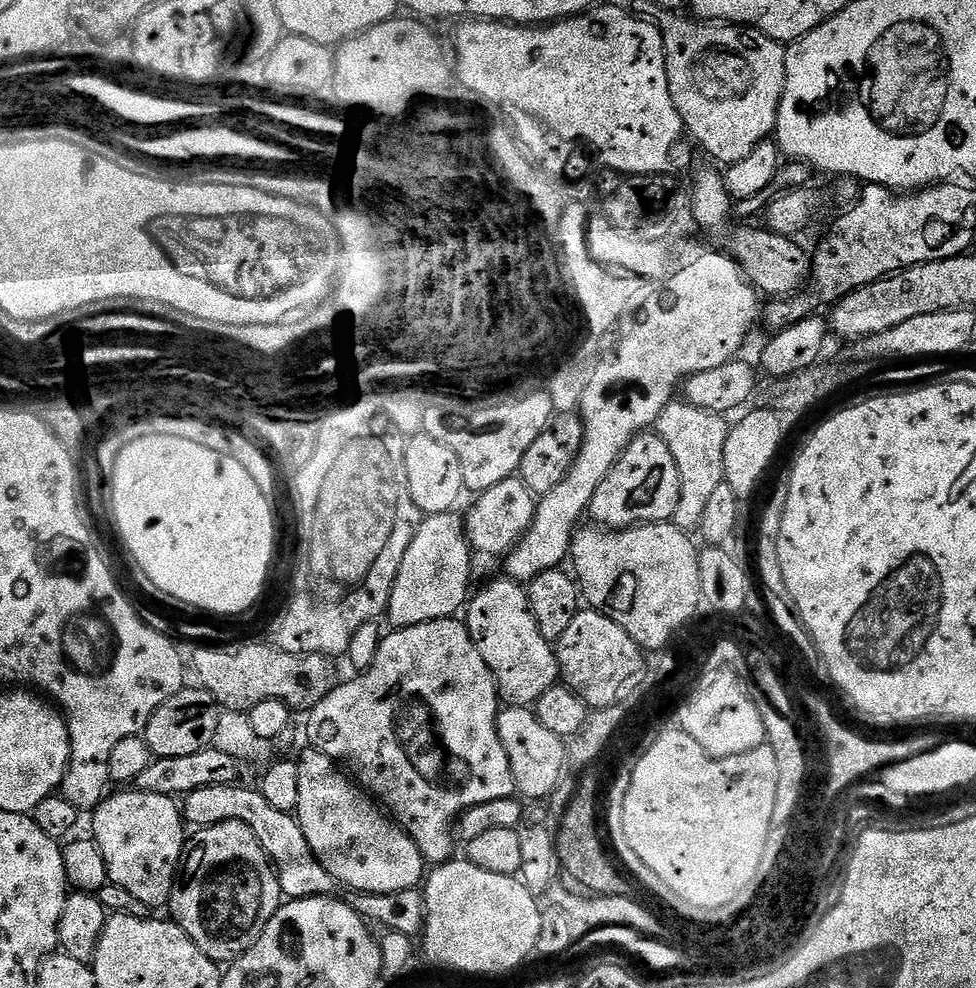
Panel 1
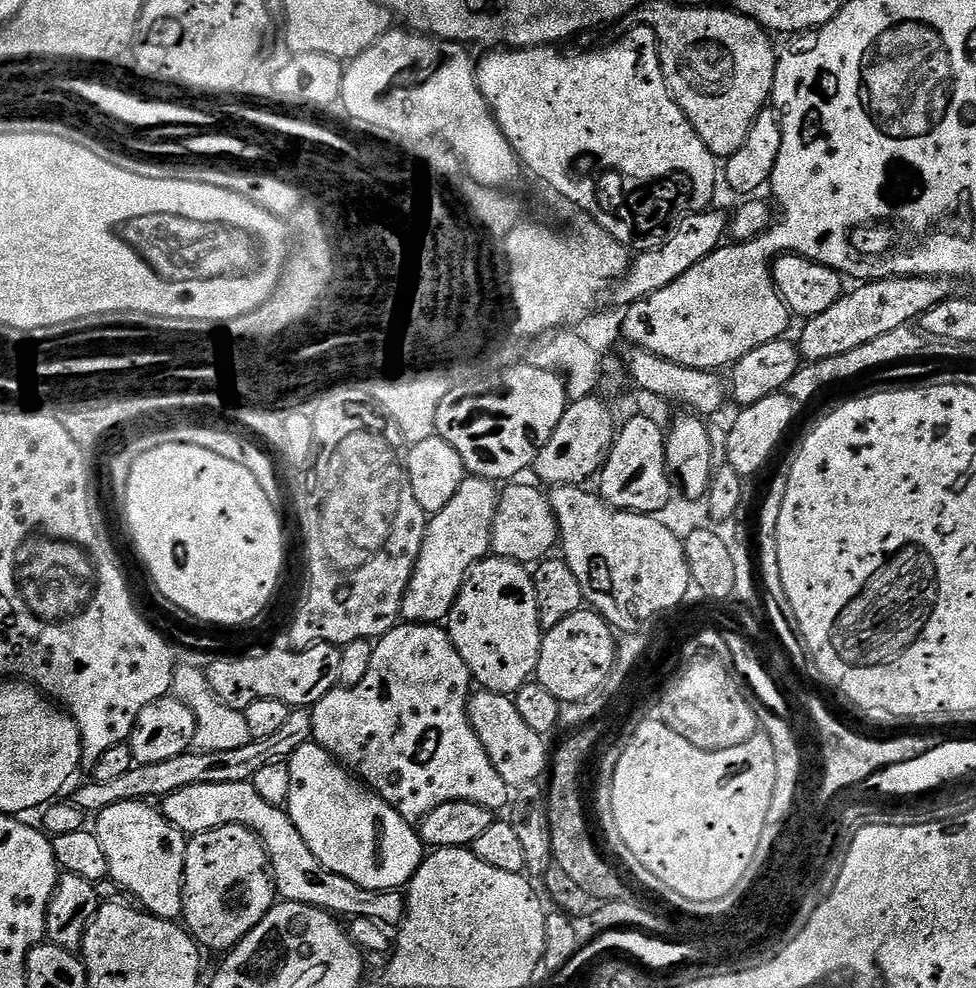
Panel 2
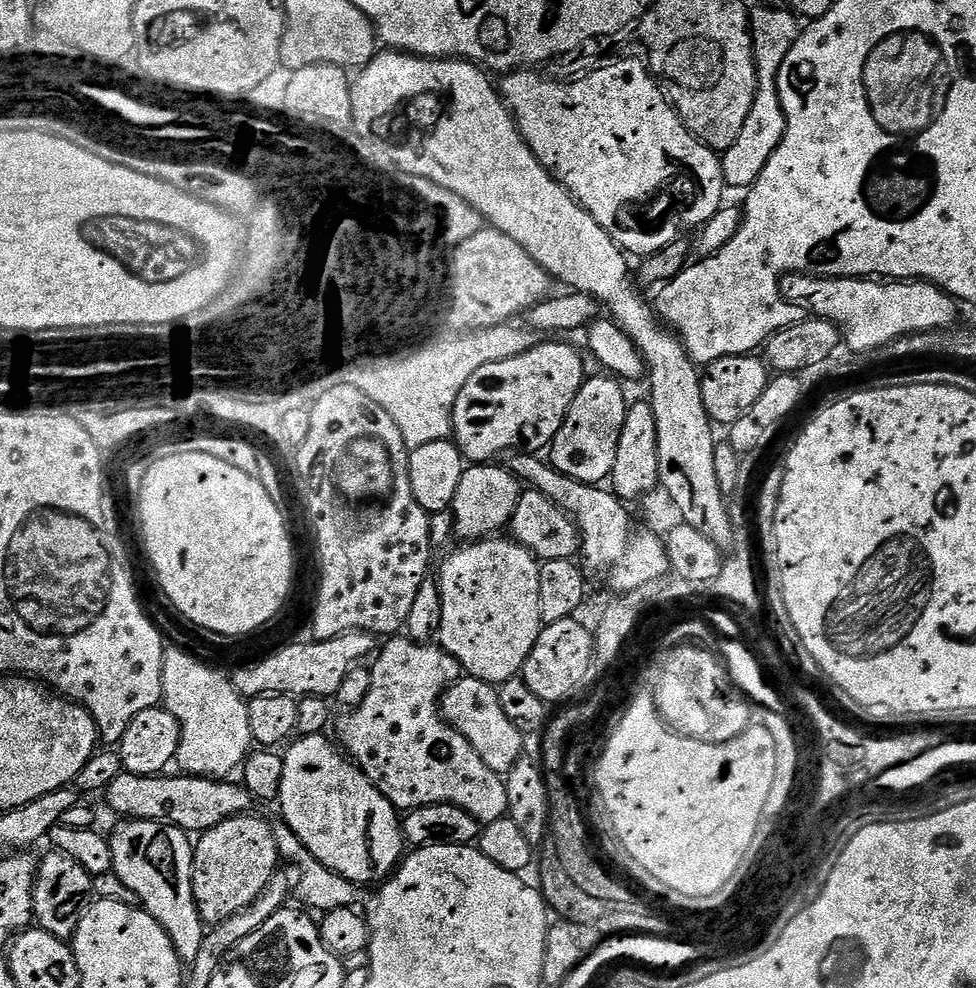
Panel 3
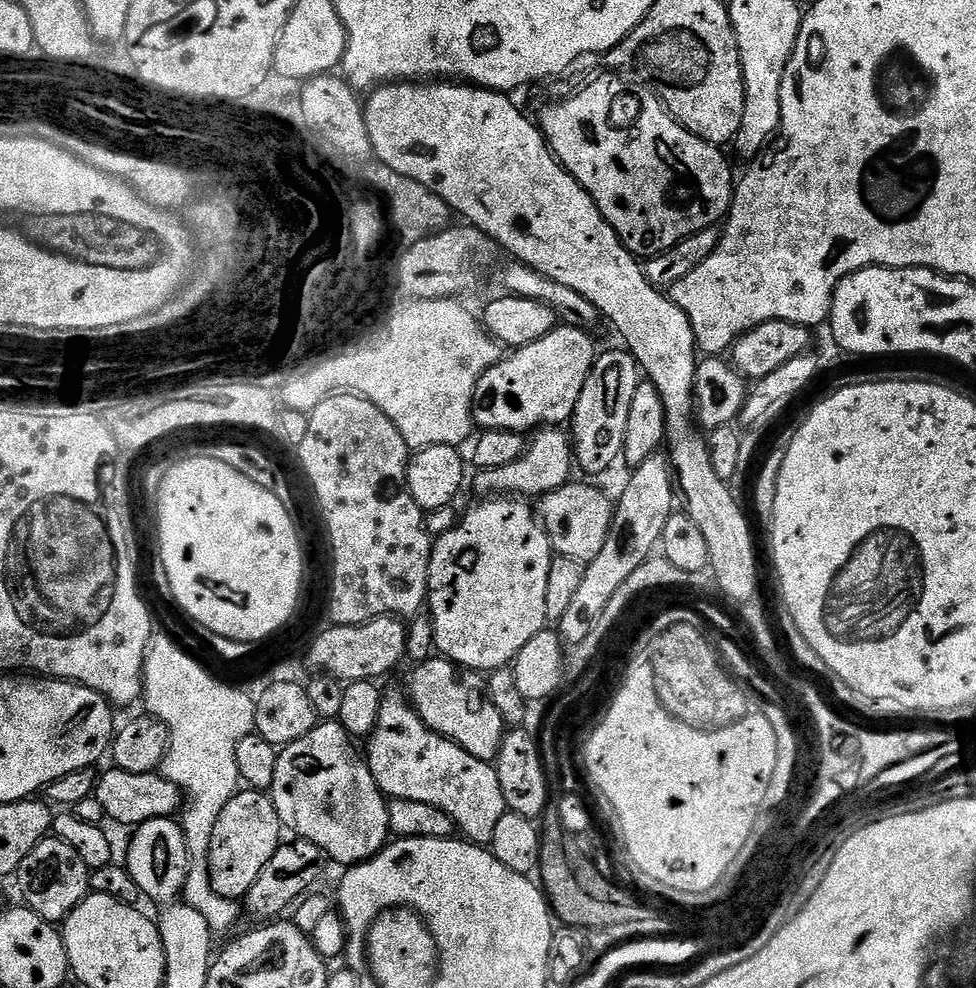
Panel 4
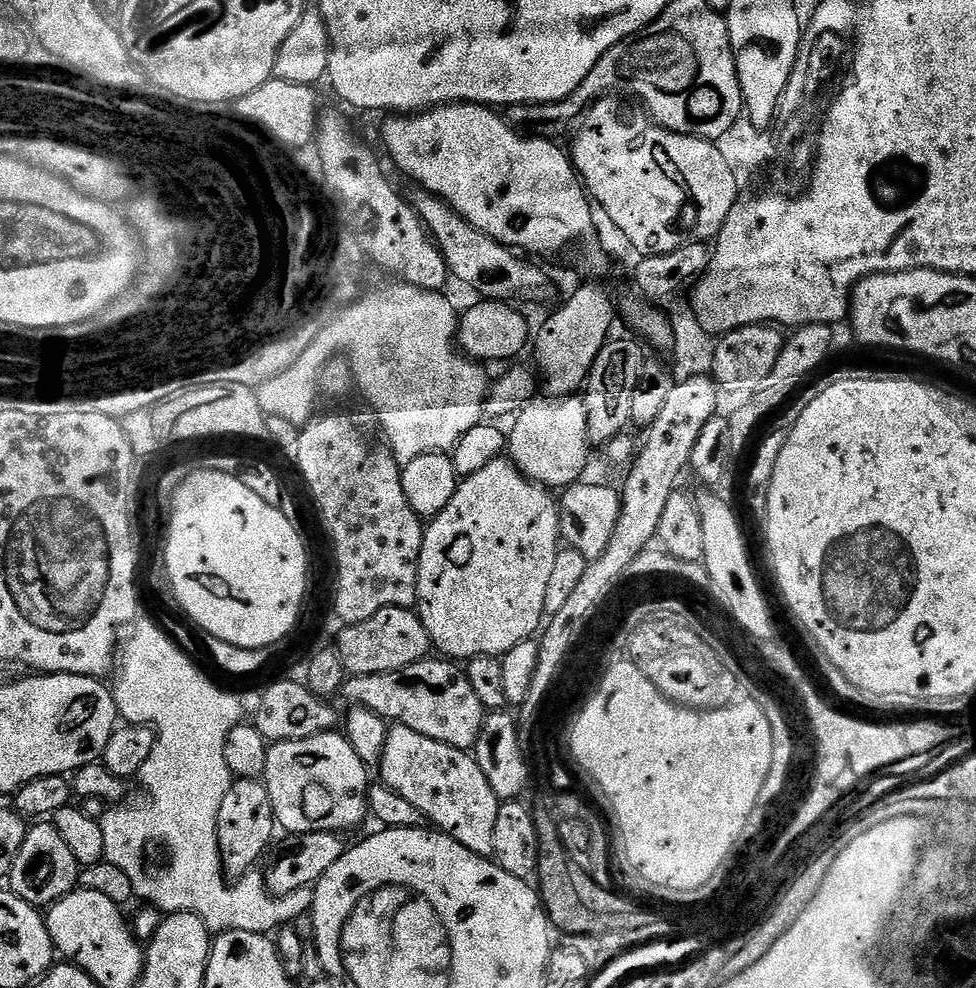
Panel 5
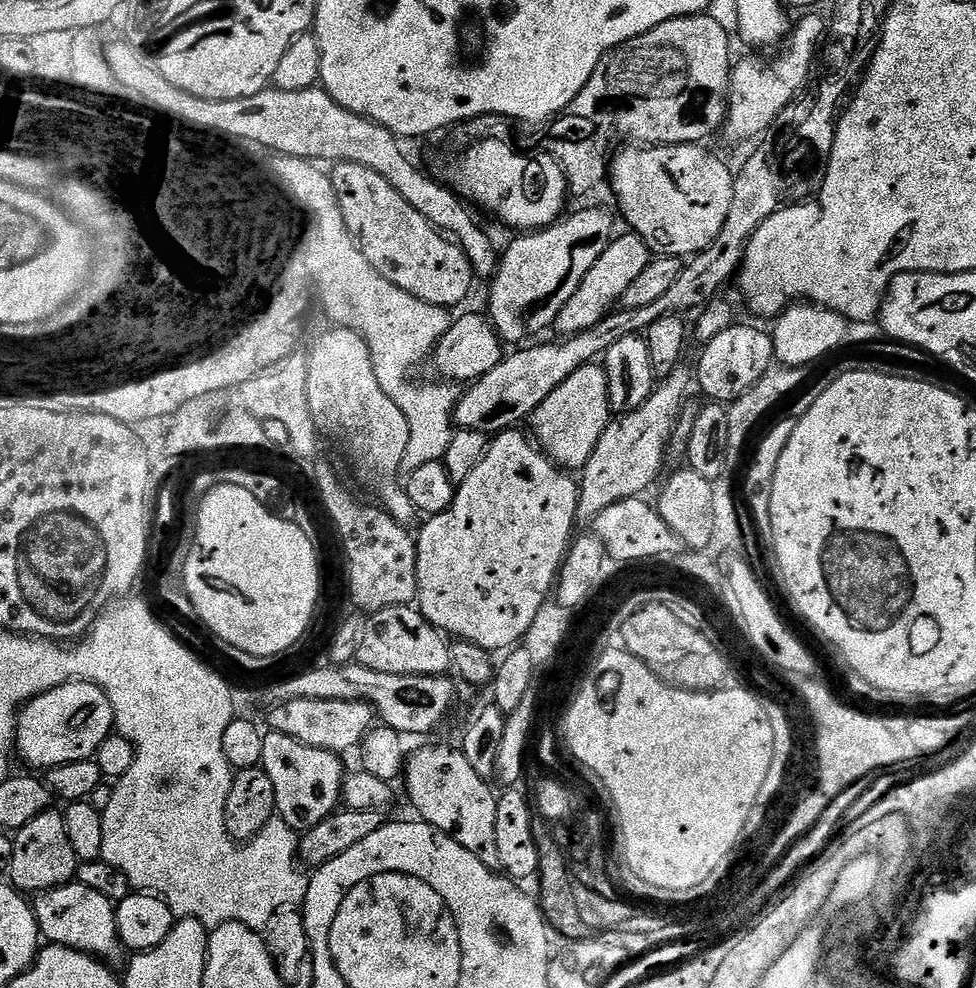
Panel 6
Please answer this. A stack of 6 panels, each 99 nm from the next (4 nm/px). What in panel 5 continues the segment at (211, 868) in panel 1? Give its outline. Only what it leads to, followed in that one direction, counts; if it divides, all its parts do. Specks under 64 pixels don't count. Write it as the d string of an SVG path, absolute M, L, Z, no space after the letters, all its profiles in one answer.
M237 779L228 785L228 792L222 798L222 810L218 810L218 850L220 851L220 861L224 867L225 877L239 878L257 867L256 863L264 856L264 851L272 844L272 835L278 832L274 806L270 802L268 787L263 779L242 780Z

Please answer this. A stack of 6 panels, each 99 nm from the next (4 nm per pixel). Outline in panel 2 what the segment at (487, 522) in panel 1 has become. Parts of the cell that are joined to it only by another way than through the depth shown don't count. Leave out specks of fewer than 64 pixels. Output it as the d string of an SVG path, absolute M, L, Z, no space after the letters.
M512 482L508 489L500 492L500 505L492 527L491 551L497 556L513 560L525 566L535 566L553 555L552 547L557 547L560 527L547 495L535 483Z

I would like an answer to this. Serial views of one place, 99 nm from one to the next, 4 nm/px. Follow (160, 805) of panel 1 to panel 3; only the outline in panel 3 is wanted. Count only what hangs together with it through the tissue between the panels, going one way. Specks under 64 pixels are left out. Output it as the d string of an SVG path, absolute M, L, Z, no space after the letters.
M133 820L120 822L110 832L112 842L112 871L140 896L145 912L160 923L162 930L174 942L180 959L191 962L198 958L198 949L202 947L202 938L206 931L204 919L194 898L192 885L192 849L193 841L189 833L183 832L172 824L160 824L156 820Z

